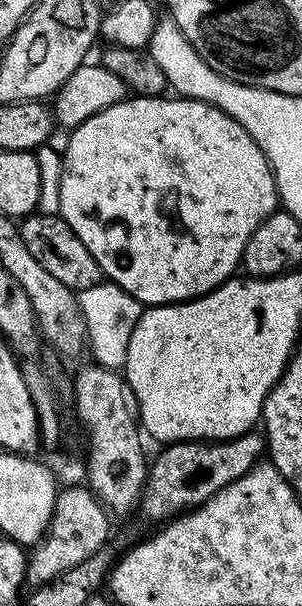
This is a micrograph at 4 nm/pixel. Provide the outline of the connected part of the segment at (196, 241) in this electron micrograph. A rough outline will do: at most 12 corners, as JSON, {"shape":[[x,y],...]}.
{"shape":[[221,109],[74,128],[58,214],[138,303],[236,274],[280,206]]}

